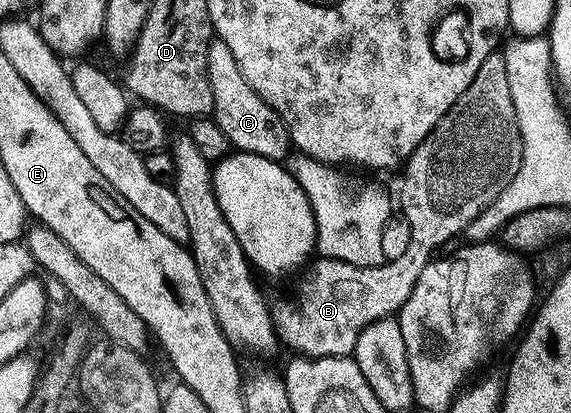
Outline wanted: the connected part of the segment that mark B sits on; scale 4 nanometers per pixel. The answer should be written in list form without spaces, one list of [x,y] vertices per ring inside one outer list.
[[[497,51],[492,53],[486,59],[482,59],[482,67],[478,67],[478,75],[474,75],[474,83],[470,83],[470,87],[466,87],[466,91],[462,91],[462,95],[458,99],[458,103],[454,103],[454,107],[450,107],[442,120],[433,127],[430,135],[426,135],[426,139],[422,139],[422,143],[418,143],[418,147],[409,156],[402,166],[404,172],[404,182],[400,185],[400,201],[398,197],[398,205],[402,208],[402,216],[406,219],[406,223],[410,223],[410,243],[406,247],[406,251],[393,261],[385,261],[383,265],[374,267],[358,267],[352,266],[350,263],[335,261],[333,258],[320,257],[313,260],[307,266],[308,274],[300,281],[300,305],[291,305],[290,302],[284,301],[280,306],[274,309],[274,320],[276,323],[276,335],[280,338],[280,344],[286,350],[293,349],[293,354],[301,357],[352,357],[356,352],[356,344],[358,343],[358,335],[370,323],[374,323],[383,317],[391,317],[399,314],[400,308],[406,303],[406,299],[410,299],[410,295],[414,291],[414,283],[418,283],[418,275],[422,275],[422,271],[441,252],[440,249],[447,243],[451,237],[460,237],[464,229],[476,216],[483,210],[488,209],[496,202],[498,195],[502,195],[502,191],[512,179],[514,175],[518,175],[518,167],[522,163],[522,135],[518,131],[518,119],[514,115],[514,99],[510,99],[510,83],[506,79],[506,63],[504,62],[503,52]]]

